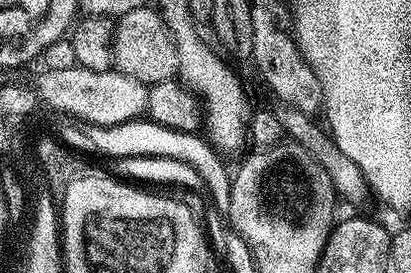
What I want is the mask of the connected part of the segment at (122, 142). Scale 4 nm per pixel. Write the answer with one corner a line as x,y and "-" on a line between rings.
150,119
126,121
125,123
121,123
121,126
123,126
123,129
116,129
114,125
84,124
82,126
84,142
88,146
91,146
95,141
99,141
99,145
103,145
99,153
107,157
124,157
124,159
130,159
139,156
157,156
172,157
173,159
182,161
188,170
193,171
193,169
196,169
199,172
200,179
207,184
207,189
211,192
211,197
209,195
210,204
219,213
223,215
230,214
232,174
229,172
229,169
227,173
226,167
223,166
222,159
224,160
224,158
220,156
210,140
193,133
173,131
169,127
159,125
156,121

